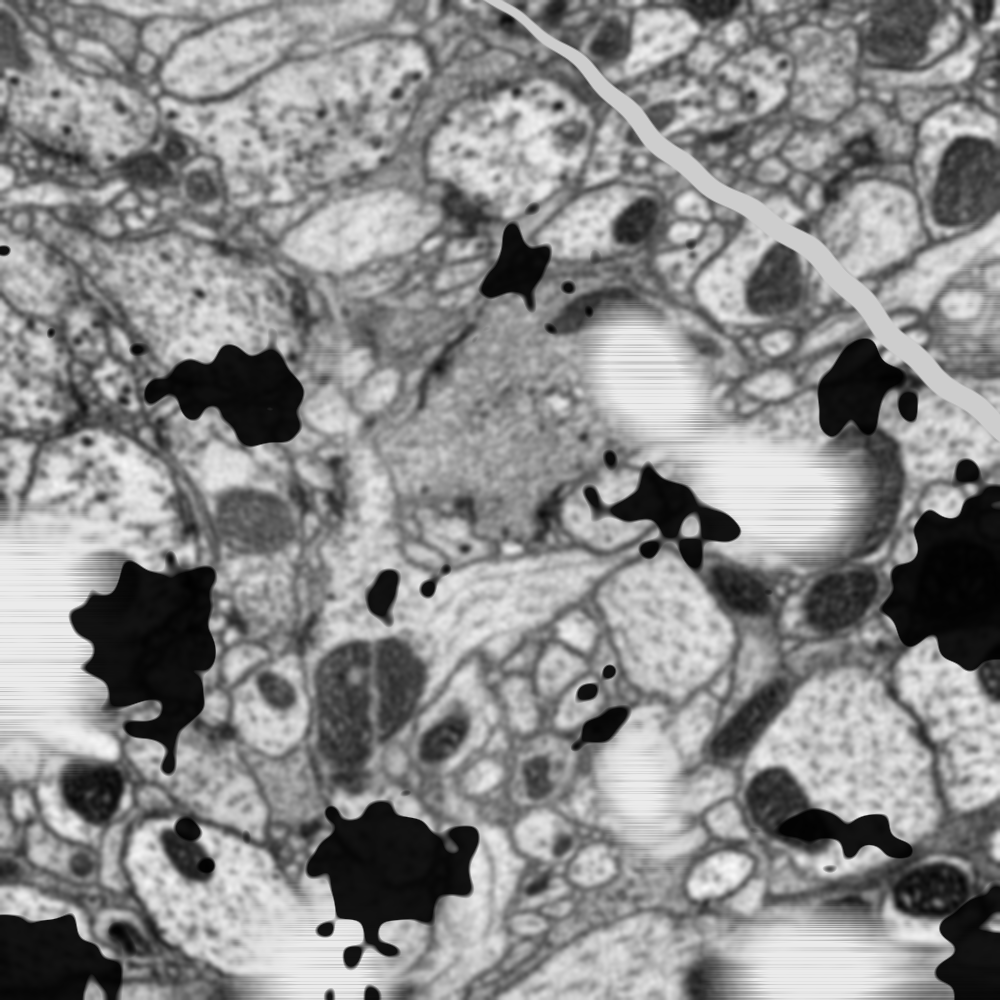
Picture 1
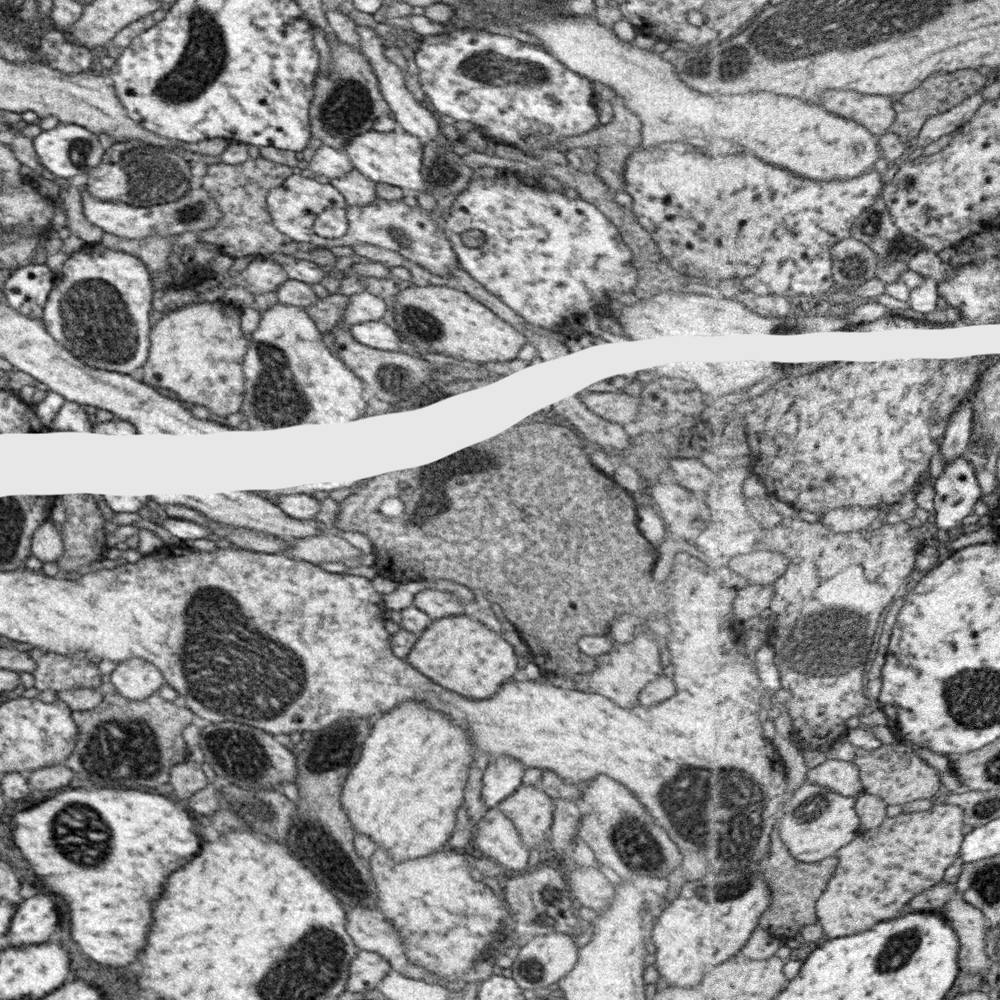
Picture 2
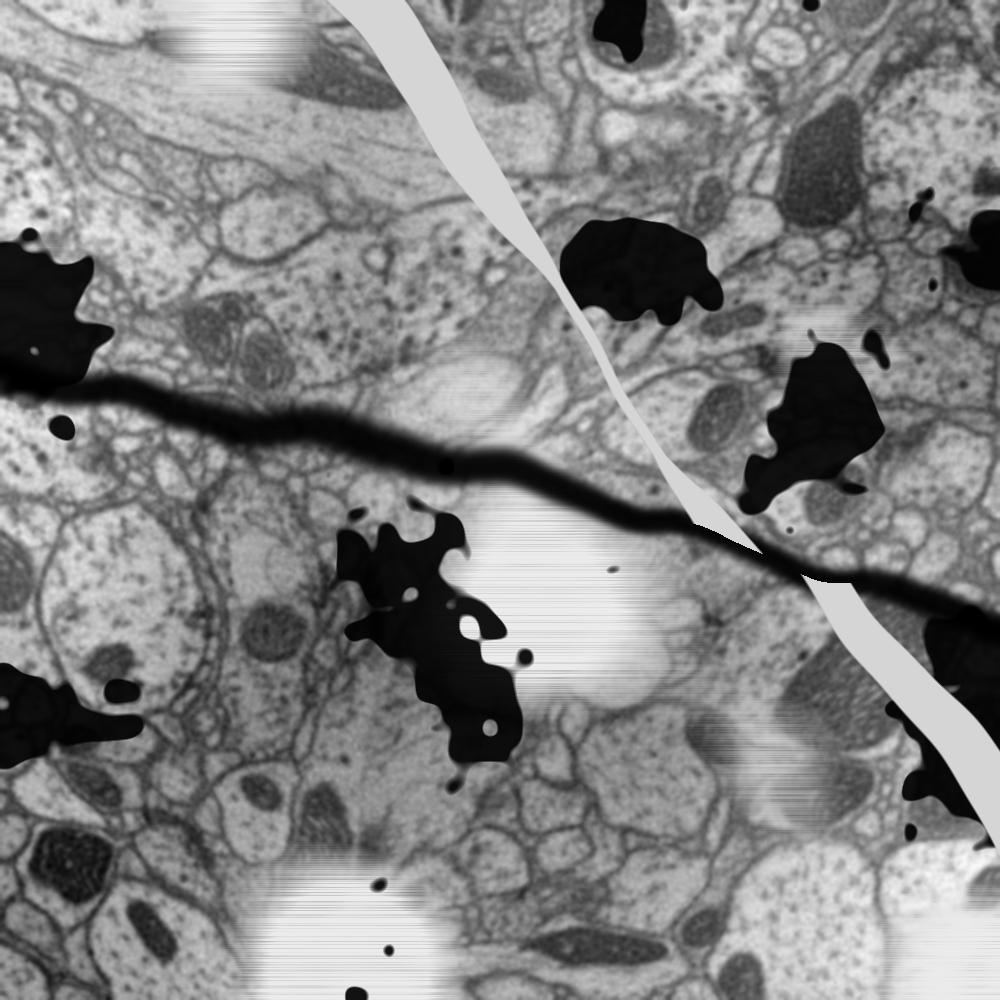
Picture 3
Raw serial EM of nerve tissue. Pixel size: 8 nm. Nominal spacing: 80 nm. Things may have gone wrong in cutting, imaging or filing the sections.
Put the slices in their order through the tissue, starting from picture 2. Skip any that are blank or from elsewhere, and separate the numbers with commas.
2, 1, 3

